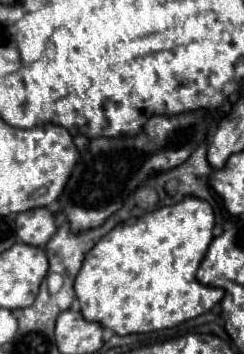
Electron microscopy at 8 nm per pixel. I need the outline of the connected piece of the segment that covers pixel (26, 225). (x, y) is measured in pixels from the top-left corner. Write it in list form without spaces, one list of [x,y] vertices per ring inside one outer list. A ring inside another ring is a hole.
[[[31,209],[17,215],[17,235],[27,245],[45,247],[45,243],[57,233],[55,215],[45,209]]]

